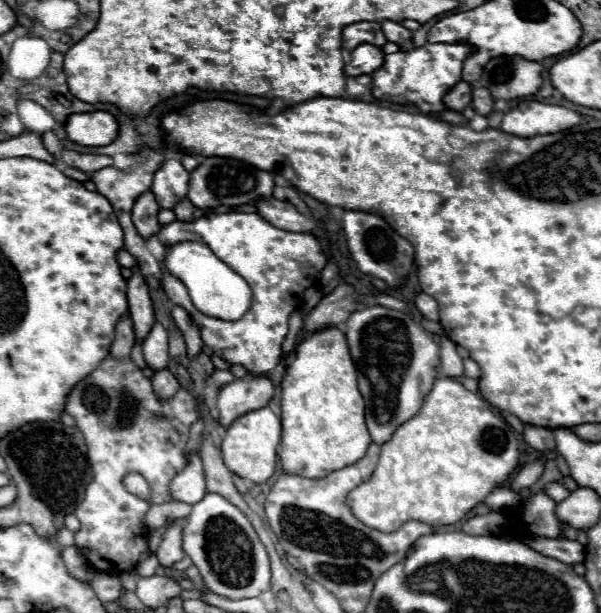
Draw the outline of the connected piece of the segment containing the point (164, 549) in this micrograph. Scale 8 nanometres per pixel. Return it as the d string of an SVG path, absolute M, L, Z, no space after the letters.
M177 520L177 524L167 528L167 532L163 534L163 540L155 552L163 568L171 568L175 562L179 562L185 556L181 548L181 528L183 528L183 520Z

